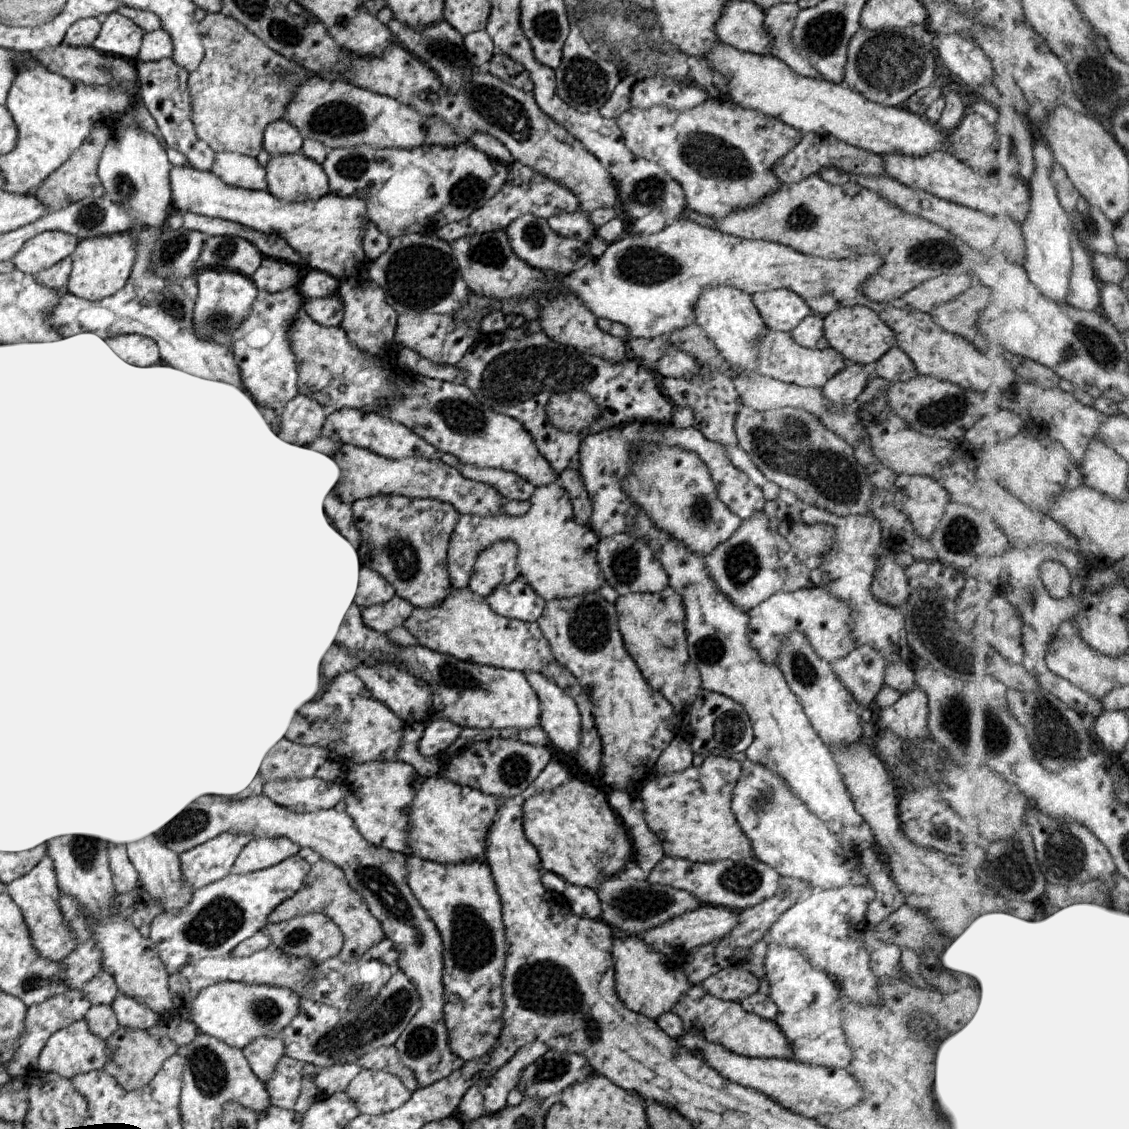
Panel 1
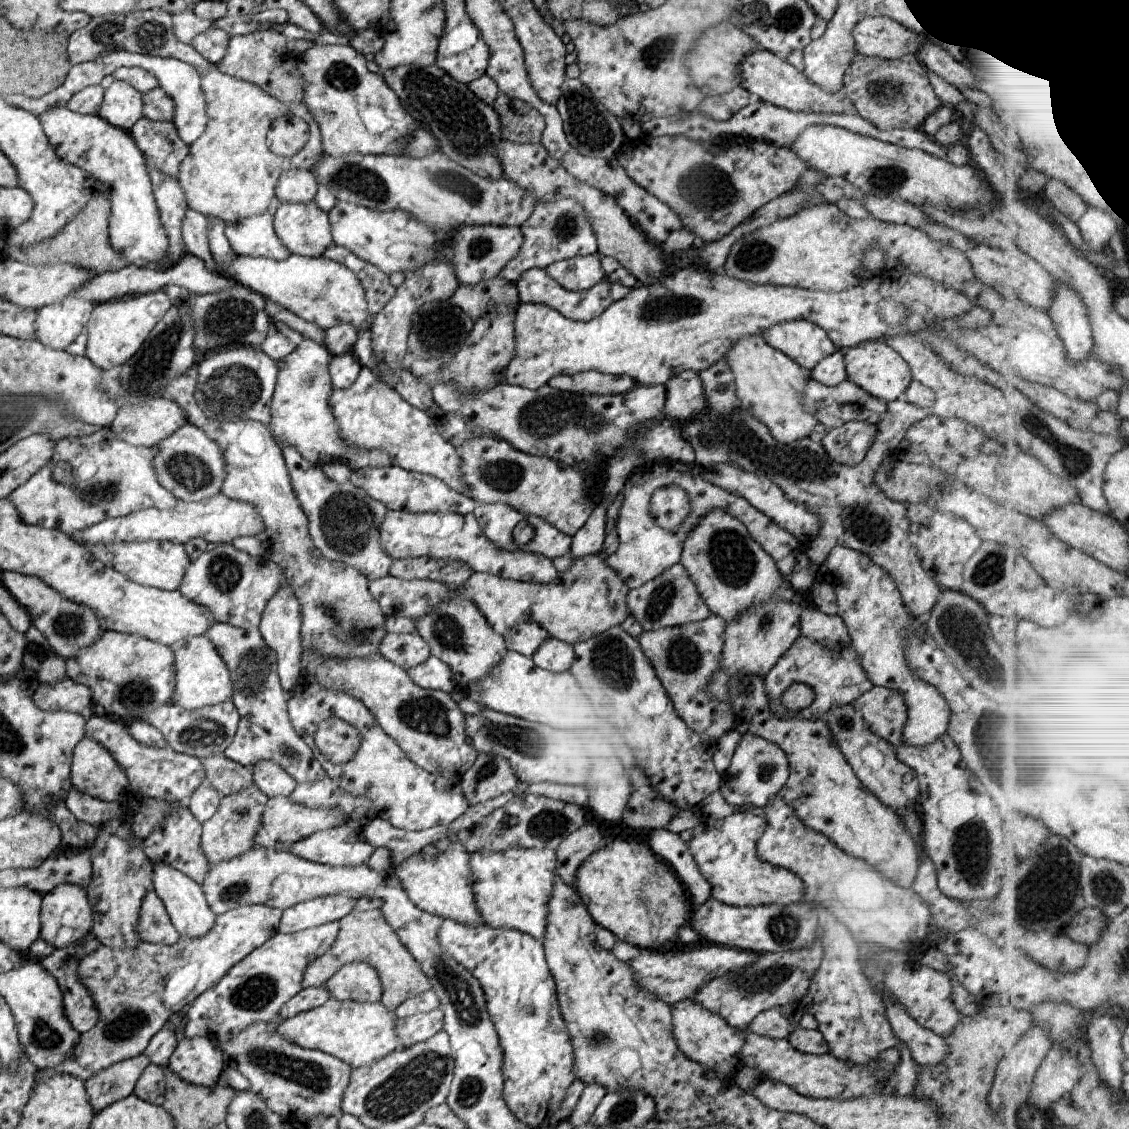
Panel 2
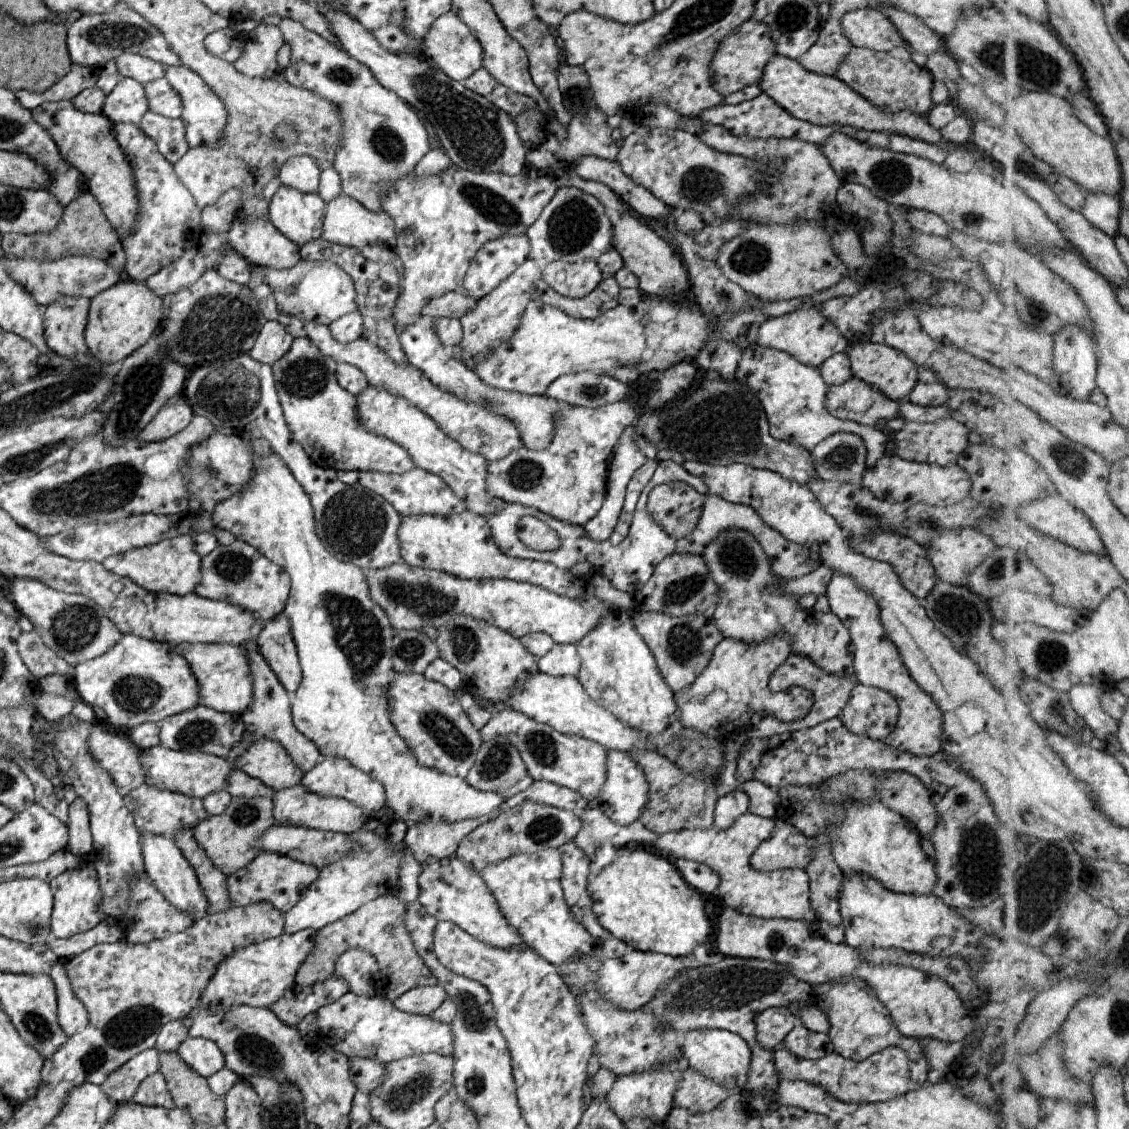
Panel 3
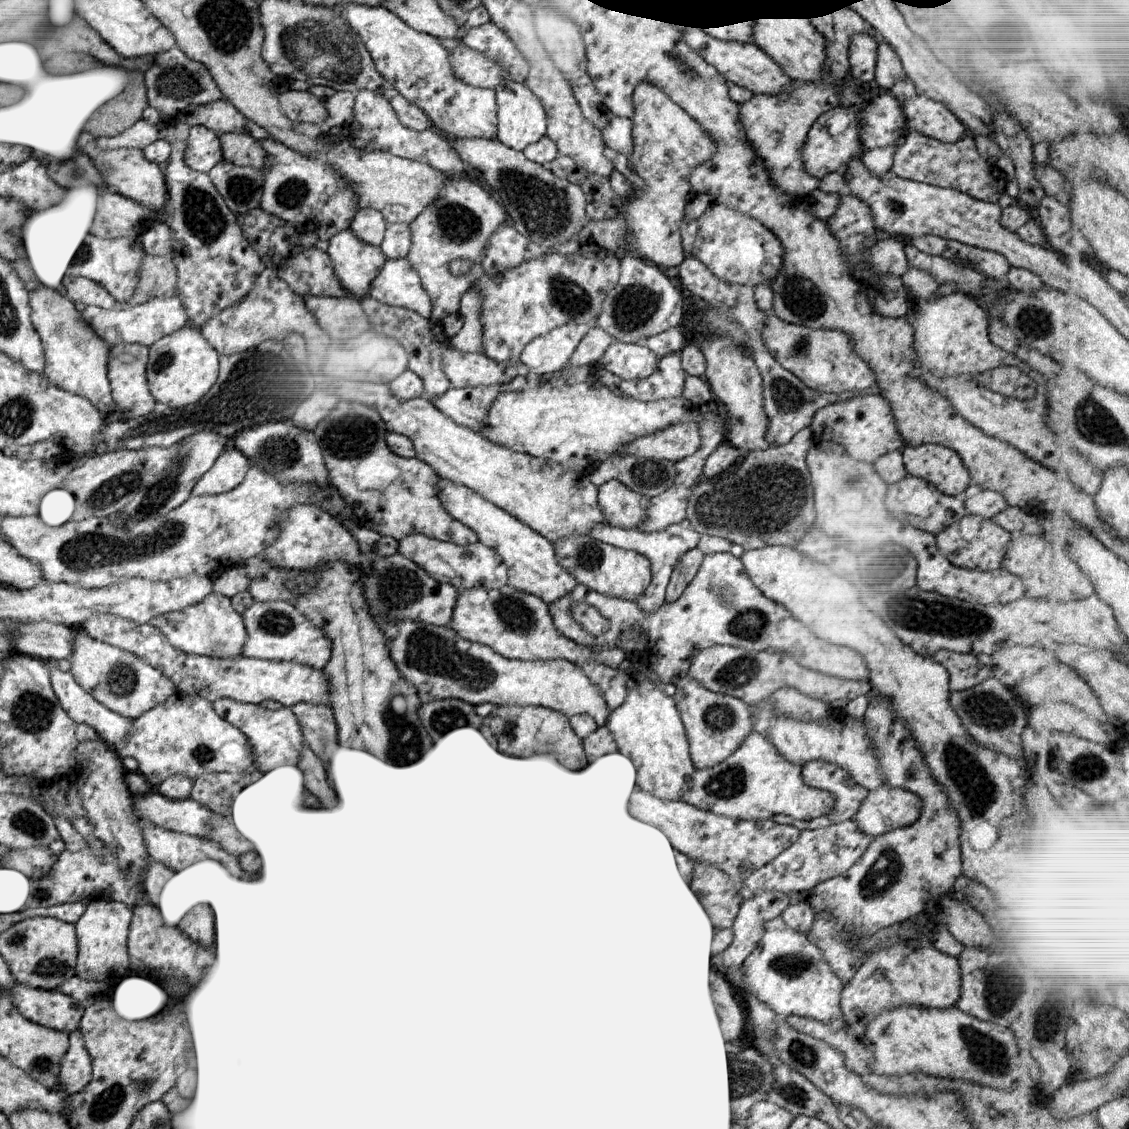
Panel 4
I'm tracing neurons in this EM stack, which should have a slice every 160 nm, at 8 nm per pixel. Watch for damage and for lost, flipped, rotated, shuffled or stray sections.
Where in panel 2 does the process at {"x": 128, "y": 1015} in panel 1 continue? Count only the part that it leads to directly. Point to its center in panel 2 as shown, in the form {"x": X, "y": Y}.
{"x": 195, "y": 1061}

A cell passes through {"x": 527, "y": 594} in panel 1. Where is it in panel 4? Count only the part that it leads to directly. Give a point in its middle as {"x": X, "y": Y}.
{"x": 599, "y": 747}

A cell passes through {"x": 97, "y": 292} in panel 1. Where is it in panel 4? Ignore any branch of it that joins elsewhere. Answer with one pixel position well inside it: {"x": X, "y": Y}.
{"x": 183, "y": 366}

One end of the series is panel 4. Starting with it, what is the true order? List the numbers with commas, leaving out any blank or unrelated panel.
4, 3, 2, 1

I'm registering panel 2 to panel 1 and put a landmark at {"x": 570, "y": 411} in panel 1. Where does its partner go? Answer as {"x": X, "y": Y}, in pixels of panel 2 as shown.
{"x": 589, "y": 458}

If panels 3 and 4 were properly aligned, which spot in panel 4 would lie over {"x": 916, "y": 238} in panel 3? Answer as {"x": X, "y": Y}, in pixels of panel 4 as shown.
{"x": 975, "y": 340}

